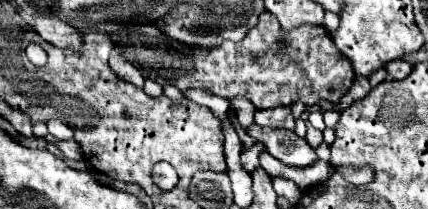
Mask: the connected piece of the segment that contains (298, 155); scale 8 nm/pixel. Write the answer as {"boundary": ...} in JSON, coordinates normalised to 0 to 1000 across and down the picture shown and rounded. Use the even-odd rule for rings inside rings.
{"boundary":[[[589,593],[575,632],[593,651],[603,679],[612,679],[640,756],[650,756],[654,775],[673,794],[720,794],[738,766],[734,708],[720,699],[715,670],[696,660],[678,622],[612,612],[612,603]]]}

